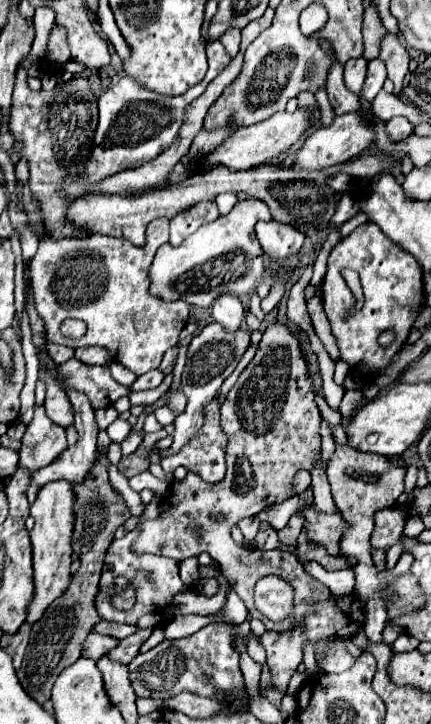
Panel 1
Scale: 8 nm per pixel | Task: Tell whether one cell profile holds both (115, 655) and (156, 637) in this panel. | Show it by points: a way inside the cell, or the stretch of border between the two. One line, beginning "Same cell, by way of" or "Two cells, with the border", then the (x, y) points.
Two cells, with the border (139, 654), (140, 647), (144, 644), (144, 641), (146, 641), (146, 639), (149, 637), (149, 634), (152, 634), (153, 628)

